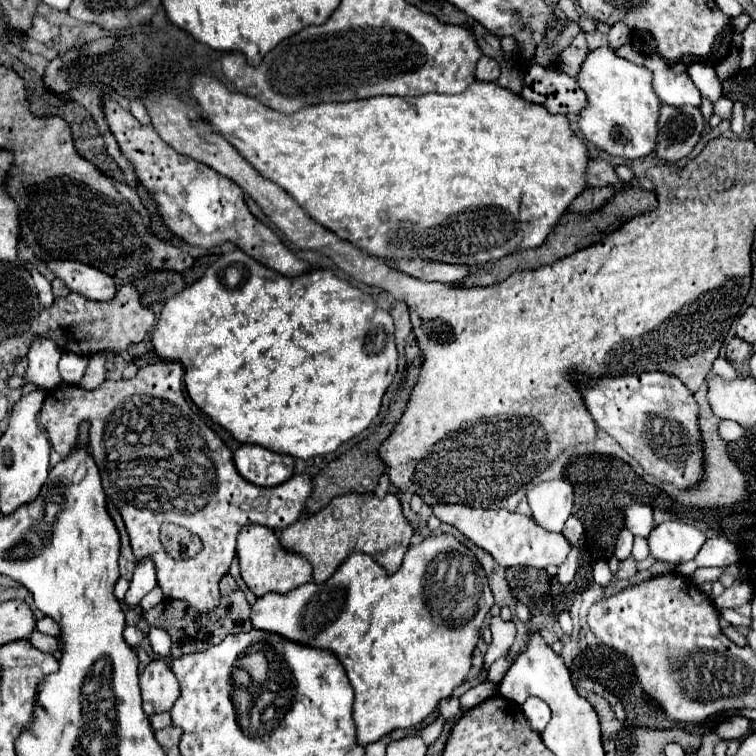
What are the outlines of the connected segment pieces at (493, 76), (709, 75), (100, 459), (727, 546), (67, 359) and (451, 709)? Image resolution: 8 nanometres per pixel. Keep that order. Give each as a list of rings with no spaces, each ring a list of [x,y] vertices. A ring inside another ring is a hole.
[[[481,57],[479,63],[477,63],[477,69],[475,69],[475,75],[479,81],[497,81],[499,77],[499,63],[491,57]]]
[[[693,63],[687,69],[689,77],[693,79],[695,87],[701,91],[701,95],[705,99],[709,99],[711,103],[717,103],[723,97],[723,87],[721,87],[721,79],[717,77],[715,69],[703,63]]]
[[[175,361],[145,365],[133,379],[107,379],[93,391],[81,389],[79,385],[55,387],[45,395],[39,421],[47,431],[51,447],[61,457],[67,457],[67,453],[75,447],[79,423],[91,423],[89,451],[95,457],[97,467],[101,469],[105,495],[117,507],[125,521],[135,559],[151,559],[155,563],[157,585],[163,589],[165,597],[183,599],[201,613],[209,613],[219,605],[219,581],[227,573],[235,557],[235,537],[239,529],[247,523],[265,525],[269,529],[285,529],[301,517],[307,497],[311,495],[309,475],[293,475],[279,487],[255,487],[253,483],[247,483],[247,479],[239,475],[229,447],[215,435],[213,429],[203,423],[203,419],[185,401],[183,367]],[[163,523],[175,523],[199,535],[199,539],[203,541],[201,553],[185,561],[171,559],[159,543],[159,527]]]
[[[715,537],[715,539],[707,539],[699,555],[691,559],[691,563],[681,563],[677,571],[681,575],[693,575],[693,571],[699,567],[723,567],[735,561],[739,561],[739,549],[735,547],[735,543],[731,543],[725,537]]]
[[[63,353],[59,361],[59,373],[65,379],[65,383],[79,383],[85,375],[87,369],[87,355],[77,355],[77,353]]]
[[[447,697],[441,699],[437,705],[437,717],[435,719],[443,719],[443,721],[451,721],[451,717],[455,719],[461,713],[461,705],[459,705],[459,697]]]

